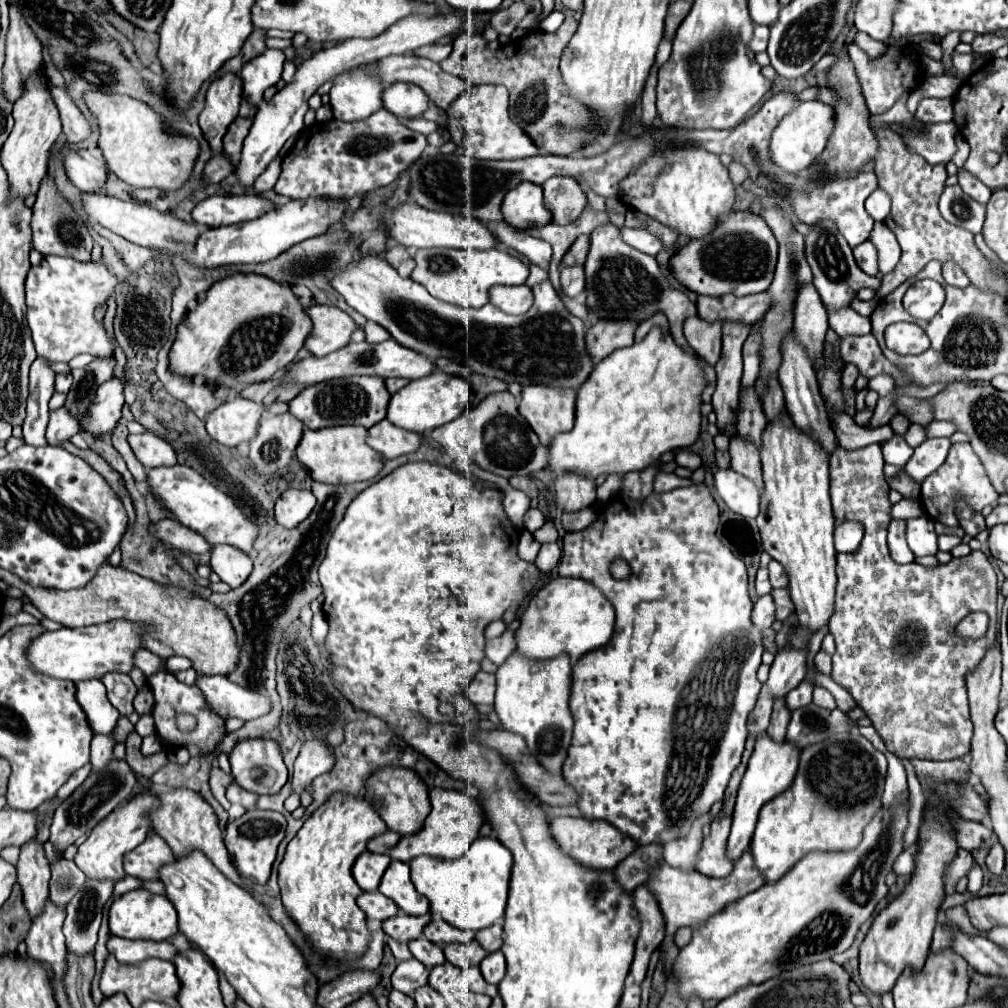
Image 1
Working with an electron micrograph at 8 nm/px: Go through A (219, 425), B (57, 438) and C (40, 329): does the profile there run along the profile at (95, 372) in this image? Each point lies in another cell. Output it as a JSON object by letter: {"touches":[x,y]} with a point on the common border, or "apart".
{"A":"apart","B":{"touches":[71,416]},"C":{"touches":[103,356]}}

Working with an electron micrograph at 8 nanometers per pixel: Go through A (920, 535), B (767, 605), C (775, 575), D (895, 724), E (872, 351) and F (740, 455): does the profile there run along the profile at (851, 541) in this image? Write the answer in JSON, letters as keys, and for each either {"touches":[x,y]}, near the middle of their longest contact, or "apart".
{"A":"apart","B":"apart","C":"apart","D":{"touches":[862,536]},"E":"apart","F":"apart"}

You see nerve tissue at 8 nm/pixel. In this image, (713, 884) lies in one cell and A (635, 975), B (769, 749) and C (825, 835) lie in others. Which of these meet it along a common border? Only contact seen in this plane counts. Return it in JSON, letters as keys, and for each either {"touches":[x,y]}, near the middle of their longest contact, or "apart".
{"A":{"touches":[660,913]},"B":{"touches":[741,857]},"C":{"touches":[755,867]}}

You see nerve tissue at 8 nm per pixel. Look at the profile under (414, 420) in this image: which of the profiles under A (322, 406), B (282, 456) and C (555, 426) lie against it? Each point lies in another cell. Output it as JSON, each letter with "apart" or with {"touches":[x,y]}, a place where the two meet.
{"A":{"touches":[387,406]},"B":"apart","C":"apart"}

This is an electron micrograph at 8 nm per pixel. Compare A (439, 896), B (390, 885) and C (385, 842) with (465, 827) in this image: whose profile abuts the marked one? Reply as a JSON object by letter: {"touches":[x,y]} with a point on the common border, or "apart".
{"A":{"touches":[445,857]},"B":{"touches":[400,860]},"C":{"touches":[394,844]}}

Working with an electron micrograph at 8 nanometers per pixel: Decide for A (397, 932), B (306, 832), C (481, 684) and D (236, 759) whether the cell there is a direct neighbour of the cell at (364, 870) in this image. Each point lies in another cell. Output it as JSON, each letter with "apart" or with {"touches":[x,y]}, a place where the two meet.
{"A":"apart","B":{"touches":[352,874]},"C":"apart","D":"apart"}

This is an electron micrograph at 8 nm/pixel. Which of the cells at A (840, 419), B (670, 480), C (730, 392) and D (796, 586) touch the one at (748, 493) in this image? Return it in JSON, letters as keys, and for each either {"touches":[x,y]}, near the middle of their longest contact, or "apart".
{"A":"apart","B":"apart","C":"apart","D":{"touches":[759,506]}}

